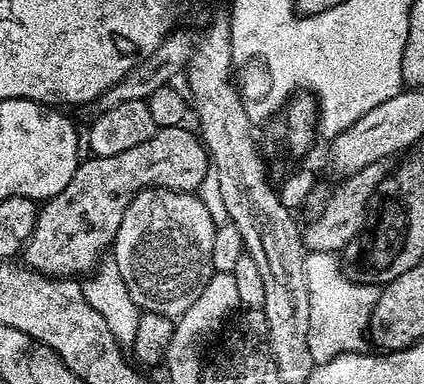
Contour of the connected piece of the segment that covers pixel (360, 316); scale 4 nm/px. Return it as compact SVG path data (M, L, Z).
M328 271L328 283L312 283L308 344L313 364L319 365L351 351L365 350L370 313L376 304L377 288L371 283L354 283L345 275Z

